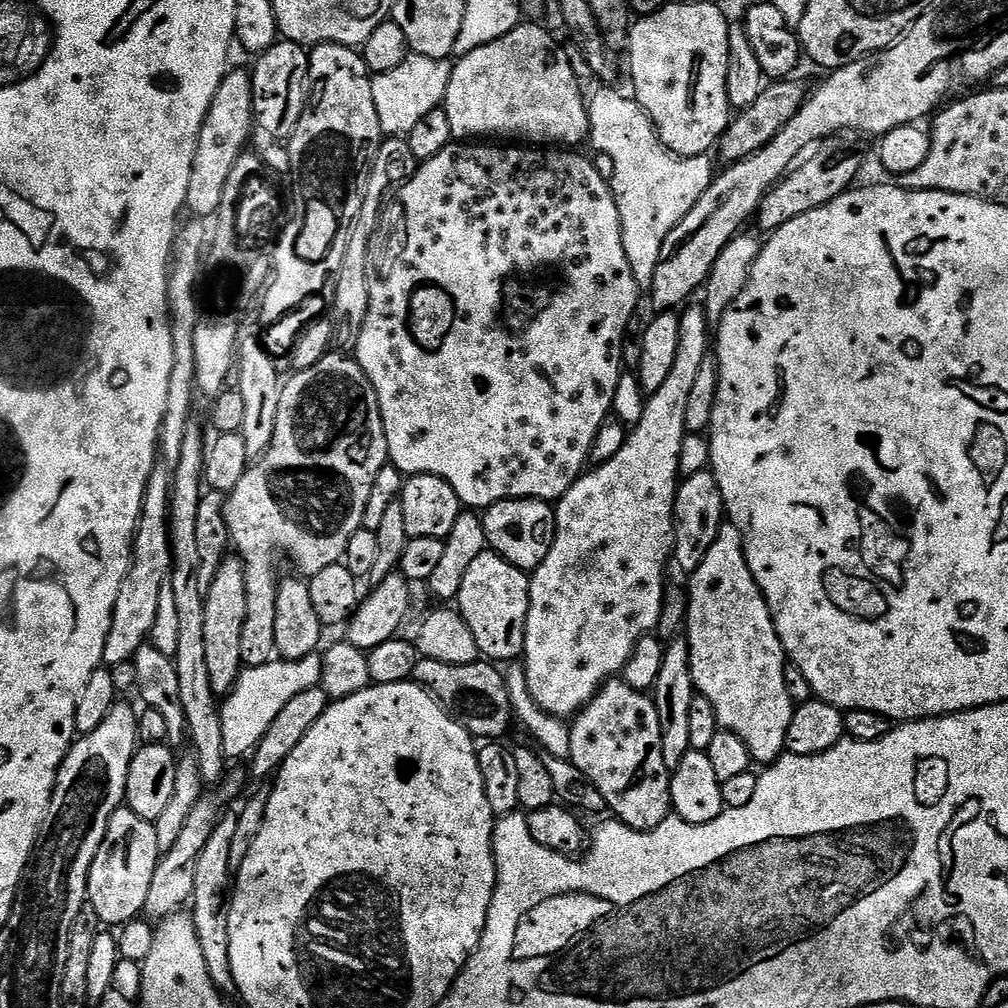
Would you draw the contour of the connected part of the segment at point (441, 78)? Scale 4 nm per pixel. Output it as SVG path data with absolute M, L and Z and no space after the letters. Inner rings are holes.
M410 54L402 66L395 70L378 72L372 76L374 90L374 110L378 110L378 120L385 137L406 138L435 108L441 107L448 93L452 69L451 59L439 60Z

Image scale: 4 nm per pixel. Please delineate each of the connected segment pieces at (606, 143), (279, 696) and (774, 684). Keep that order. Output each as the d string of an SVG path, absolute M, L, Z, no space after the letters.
M604 86L601 87L601 92L598 96L598 106L602 109L602 126L593 127L590 134L591 143L596 144L596 148L601 151L606 152L614 160L614 176L610 181L610 187L612 193L615 194L615 202L619 210L620 225L623 228L623 249L626 250L626 256L628 260L628 265L630 265L631 270L634 271L635 280L639 282L639 286L642 290L651 289L654 280L654 270L657 269L657 264L661 258L662 246L665 244L666 238L670 234L670 230L674 228L694 208L694 203L698 202L702 194L706 192L709 186L712 184L714 179L714 171L712 172L712 158L707 156L689 156L687 158L680 157L675 153L669 151L667 147L661 142L660 136L656 132L656 127L654 127L652 120L645 113L645 110L637 101L628 95L624 96L622 93L616 91L615 87Z
M315 652L298 660L273 660L262 666L245 667L236 679L235 688L225 699L229 700L223 701L220 710L225 757L247 757L260 744L267 730L270 730L270 725L278 718L279 711L295 695L320 684L323 665L323 655Z
M725 522L721 526L714 546L710 546L706 558L702 558L702 566L698 566L698 570L691 573L690 580L692 585L687 585L686 588L686 639L693 689L699 695L710 698L710 706L714 706L714 714L718 714L721 729L742 738L753 761L757 765L767 766L785 755L784 743L790 730L794 702L786 690L784 647L776 633L766 598L746 560L744 536L736 524Z

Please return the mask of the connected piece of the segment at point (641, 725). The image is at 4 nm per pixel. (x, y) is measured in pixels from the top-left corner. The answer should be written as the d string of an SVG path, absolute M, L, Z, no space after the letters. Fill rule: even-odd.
M609 678L600 685L599 692L593 696L591 702L586 707L581 708L576 713L570 724L570 746L566 750L572 764L578 766L578 770L582 770L582 774L586 774L586 778L590 778L590 782L594 782L594 786L598 786L598 790L602 794L607 811L613 812L615 819L619 823L630 826L636 832L648 832L652 828L659 826L663 820L672 812L672 793L670 791L670 770L666 766L666 758L662 754L662 726L658 718L658 710L656 709L655 699L651 695L645 694L641 689L635 688L627 684L622 678Z

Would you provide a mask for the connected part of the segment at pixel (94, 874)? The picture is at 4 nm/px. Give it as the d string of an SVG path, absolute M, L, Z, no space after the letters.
M127 806L116 808L88 875L87 903L94 906L101 925L123 926L143 913L146 894L150 894L150 882L154 882L154 870L160 865L161 855L162 842L155 823L134 814Z

